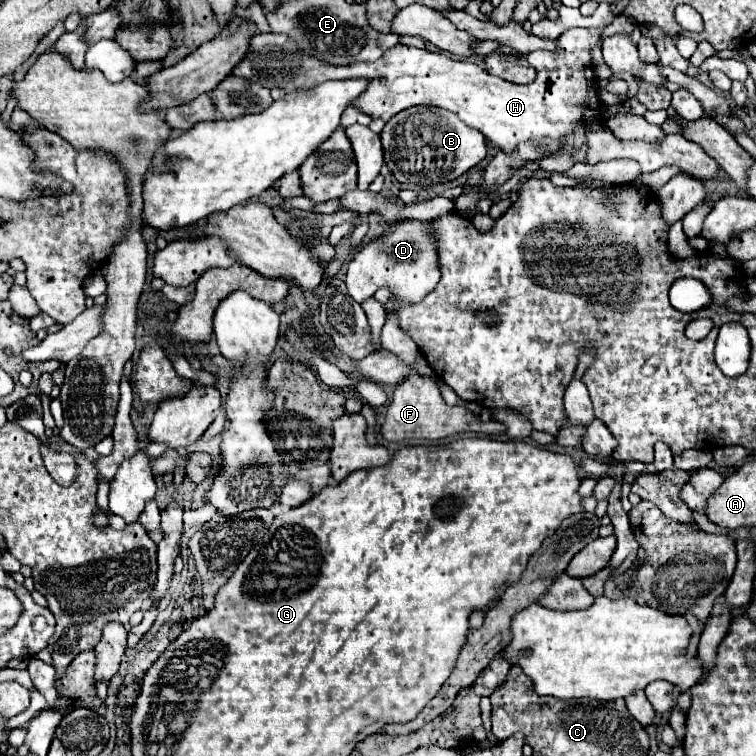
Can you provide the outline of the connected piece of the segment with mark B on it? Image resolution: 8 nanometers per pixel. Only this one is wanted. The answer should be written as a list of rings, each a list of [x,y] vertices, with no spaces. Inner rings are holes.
[[[411,107],[401,111],[385,123],[379,137],[383,143],[385,165],[399,183],[447,183],[461,177],[487,155],[487,141],[477,129],[467,127],[457,115],[435,107]]]

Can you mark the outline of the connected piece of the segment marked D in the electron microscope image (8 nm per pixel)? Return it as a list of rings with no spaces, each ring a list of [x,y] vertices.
[[[397,219],[389,225],[391,225],[391,229],[383,231],[381,237],[369,241],[355,253],[355,257],[353,257],[353,291],[349,291],[349,295],[351,297],[375,295],[375,291],[381,287],[387,287],[391,291],[391,299],[385,305],[387,321],[381,331],[381,345],[383,345],[383,349],[395,353],[405,363],[413,363],[419,357],[419,349],[417,349],[415,341],[399,329],[397,311],[405,303],[419,303],[439,283],[441,271],[439,271],[439,257],[435,253],[437,245],[435,245],[435,239],[431,237],[433,227],[429,221]]]

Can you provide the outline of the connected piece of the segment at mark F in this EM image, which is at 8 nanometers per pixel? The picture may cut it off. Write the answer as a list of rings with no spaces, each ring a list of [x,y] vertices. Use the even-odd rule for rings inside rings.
[[[409,375],[401,385],[397,385],[393,399],[387,407],[385,423],[381,427],[381,435],[391,443],[399,443],[405,439],[437,441],[437,439],[451,437],[455,433],[465,433],[465,431],[499,435],[499,433],[505,433],[505,425],[499,421],[493,421],[493,419],[481,421],[479,415],[467,411],[465,407],[449,407],[441,397],[437,381],[421,377],[421,375]]]

